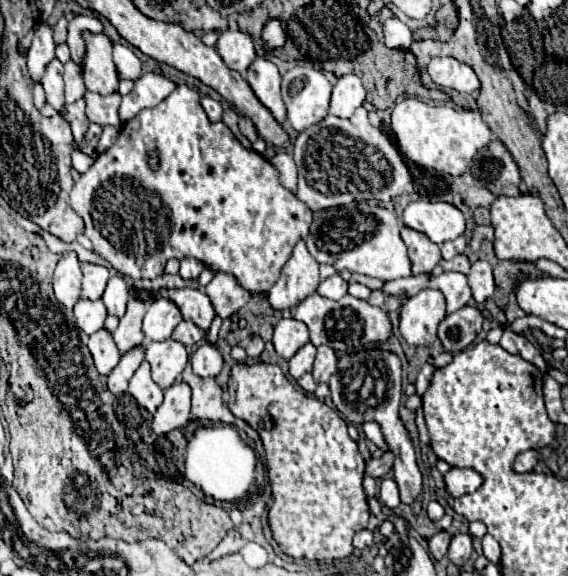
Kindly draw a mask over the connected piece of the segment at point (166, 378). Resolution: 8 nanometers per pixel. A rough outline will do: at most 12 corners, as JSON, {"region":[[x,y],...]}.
{"region":[[182,343],[146,347],[152,379],[162,389],[180,381],[188,363]]}

